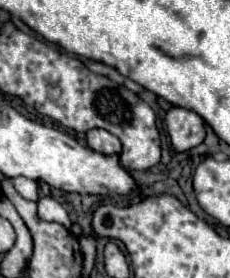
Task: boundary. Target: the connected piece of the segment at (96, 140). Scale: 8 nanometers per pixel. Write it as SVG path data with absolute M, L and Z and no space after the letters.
M92 129L86 133L86 145L98 153L104 155L112 155L112 153L120 153L122 143L116 135L104 131L104 129Z

